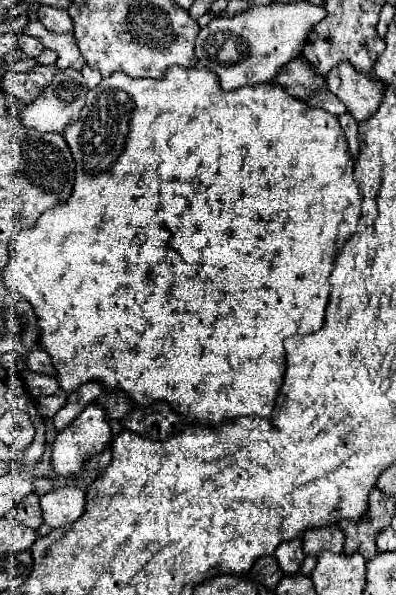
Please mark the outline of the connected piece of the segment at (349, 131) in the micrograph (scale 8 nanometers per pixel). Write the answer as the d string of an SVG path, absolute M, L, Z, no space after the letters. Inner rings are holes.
M348 113L340 115L338 121L340 121L340 127L342 127L344 137L346 137L346 141L348 141L348 149L350 149L352 159L358 159L360 143L358 143L358 125L356 125L356 121L354 121L352 117L348 117Z

